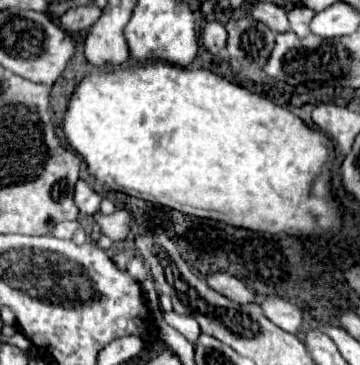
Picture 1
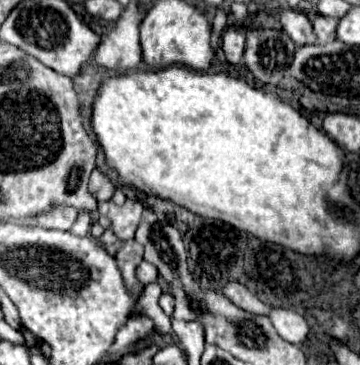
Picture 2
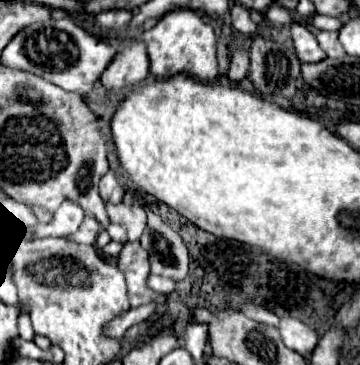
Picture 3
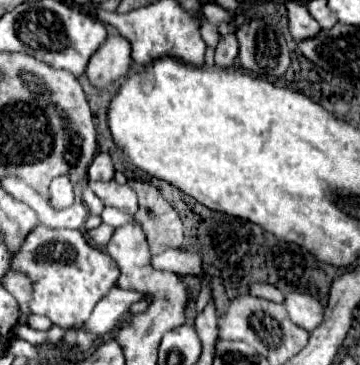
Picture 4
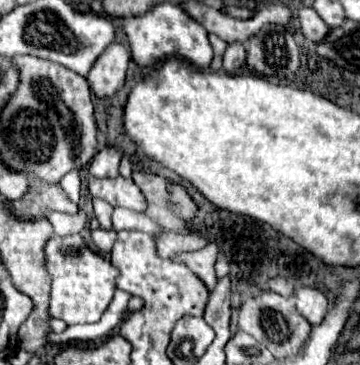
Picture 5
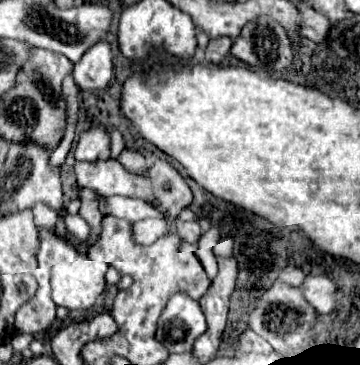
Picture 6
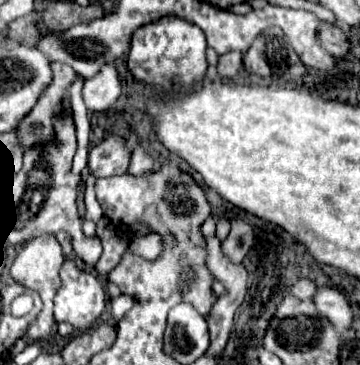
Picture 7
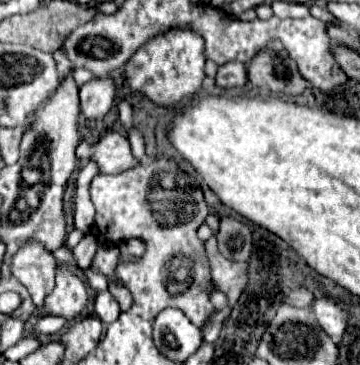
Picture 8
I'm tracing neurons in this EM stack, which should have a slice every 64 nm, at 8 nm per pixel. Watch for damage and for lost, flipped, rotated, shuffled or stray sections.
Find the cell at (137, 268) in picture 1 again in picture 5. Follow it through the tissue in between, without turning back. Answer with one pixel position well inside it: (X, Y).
(202, 262)

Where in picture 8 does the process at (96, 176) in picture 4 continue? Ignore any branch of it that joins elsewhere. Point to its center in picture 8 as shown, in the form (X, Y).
(114, 155)

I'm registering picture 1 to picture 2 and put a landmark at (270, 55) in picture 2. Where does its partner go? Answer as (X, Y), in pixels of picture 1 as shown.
(252, 50)

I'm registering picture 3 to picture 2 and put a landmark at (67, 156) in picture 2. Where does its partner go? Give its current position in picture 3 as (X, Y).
(73, 168)

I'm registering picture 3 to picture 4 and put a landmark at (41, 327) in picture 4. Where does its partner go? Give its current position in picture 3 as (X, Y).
(46, 345)

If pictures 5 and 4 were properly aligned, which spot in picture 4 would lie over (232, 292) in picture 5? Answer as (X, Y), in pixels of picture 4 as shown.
(224, 300)

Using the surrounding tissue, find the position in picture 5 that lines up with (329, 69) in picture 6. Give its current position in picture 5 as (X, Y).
(342, 79)

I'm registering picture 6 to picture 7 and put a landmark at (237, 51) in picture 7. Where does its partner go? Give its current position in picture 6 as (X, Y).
(228, 43)

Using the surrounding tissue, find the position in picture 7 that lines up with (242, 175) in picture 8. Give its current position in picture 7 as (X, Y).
(246, 169)

